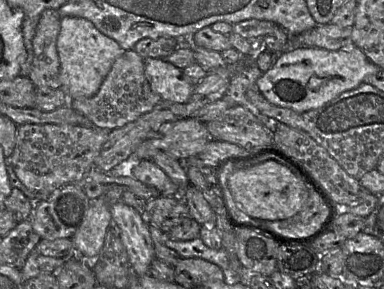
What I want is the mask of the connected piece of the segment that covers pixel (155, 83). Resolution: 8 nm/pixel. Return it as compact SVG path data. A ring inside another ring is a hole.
M162 58L144 59L144 68L152 91L162 100L185 103L190 99L194 86L186 80L182 69Z

